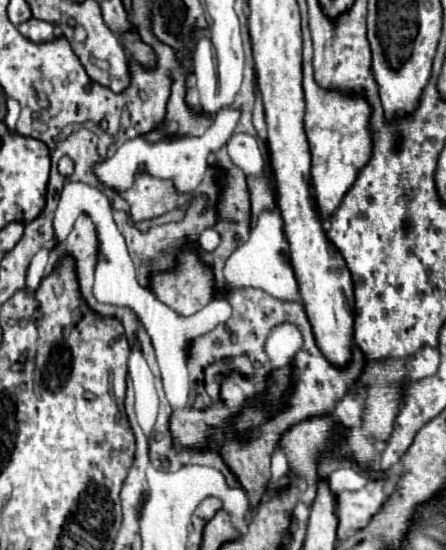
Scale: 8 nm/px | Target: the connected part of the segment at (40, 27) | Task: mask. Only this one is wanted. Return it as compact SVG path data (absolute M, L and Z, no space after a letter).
M30 18L28 22L20 24L18 30L22 32L22 36L26 36L32 42L50 42L56 36L54 24L42 22L42 20L36 20L36 18Z

